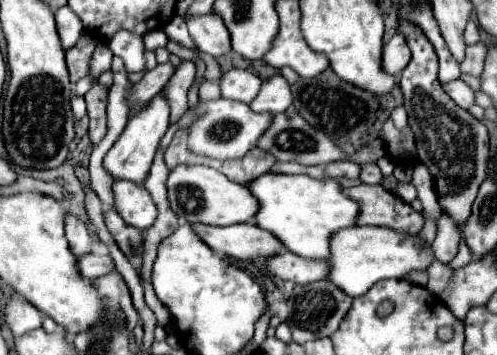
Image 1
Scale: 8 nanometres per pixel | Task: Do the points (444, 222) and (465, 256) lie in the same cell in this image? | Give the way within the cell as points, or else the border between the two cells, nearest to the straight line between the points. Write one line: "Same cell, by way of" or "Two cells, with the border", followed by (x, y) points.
Two cells, with the border (449, 264), (451, 264), (451, 261), (454, 261), (456, 259), (458, 253), (458, 246), (460, 240), (463, 238)

